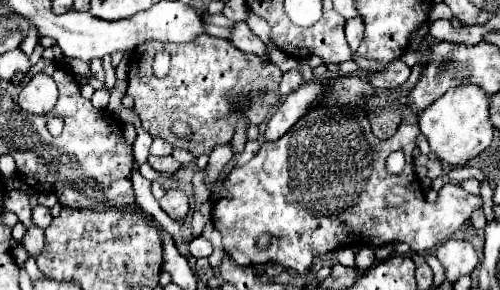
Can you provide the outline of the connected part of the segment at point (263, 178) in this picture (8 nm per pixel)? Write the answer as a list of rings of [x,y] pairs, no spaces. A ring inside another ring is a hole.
[[[416,64],[412,66],[412,76],[408,82],[390,90],[374,88],[368,80],[358,76],[340,76],[324,82],[324,96],[292,126],[292,130],[288,130],[276,142],[264,142],[260,152],[250,162],[234,168],[228,174],[224,182],[228,198],[224,198],[224,202],[216,202],[212,208],[212,224],[222,234],[226,252],[242,266],[280,262],[284,268],[306,272],[316,256],[324,256],[326,252],[344,246],[378,248],[390,242],[406,242],[414,252],[424,254],[426,250],[432,250],[440,242],[448,240],[466,220],[470,220],[474,210],[482,208],[482,196],[468,194],[460,184],[448,182],[438,192],[436,202],[428,202],[420,190],[420,182],[416,188],[416,174],[412,164],[412,150],[416,148],[416,138],[420,136],[418,114],[412,106],[404,106],[400,112],[402,122],[396,134],[390,140],[378,140],[372,134],[370,112],[366,108],[368,98],[374,96],[392,100],[396,104],[398,96],[408,96],[412,92],[420,76],[422,64]],[[394,150],[402,150],[406,154],[406,168],[402,174],[388,174],[384,168],[386,156]],[[262,232],[272,236],[266,252],[256,250],[256,240]]]

